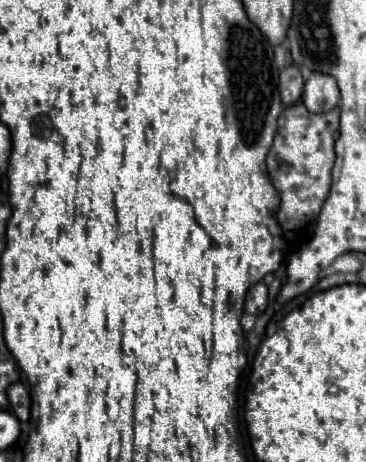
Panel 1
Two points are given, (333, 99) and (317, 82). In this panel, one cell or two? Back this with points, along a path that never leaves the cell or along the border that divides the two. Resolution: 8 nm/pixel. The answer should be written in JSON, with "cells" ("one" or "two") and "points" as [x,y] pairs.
{"cells":"one","points":[[328,80]]}

